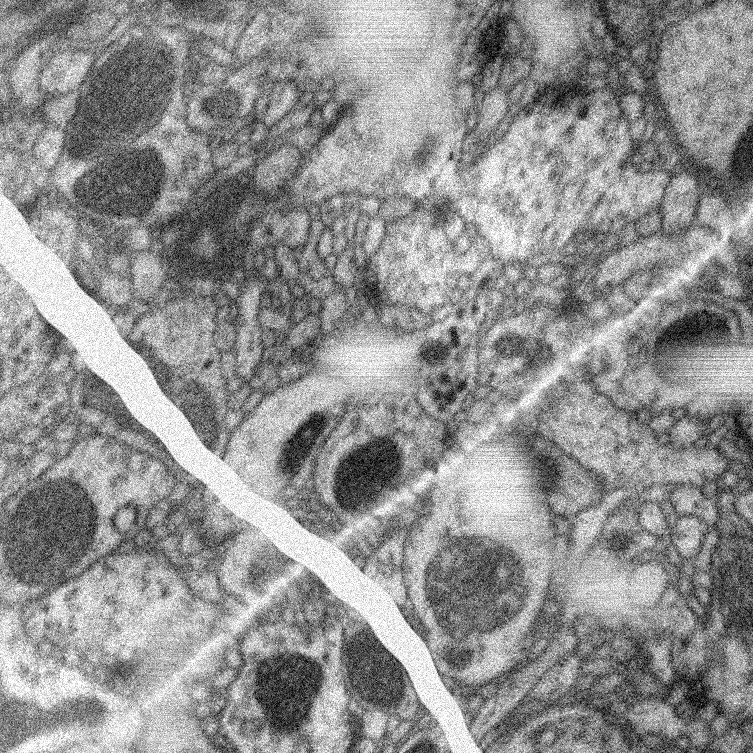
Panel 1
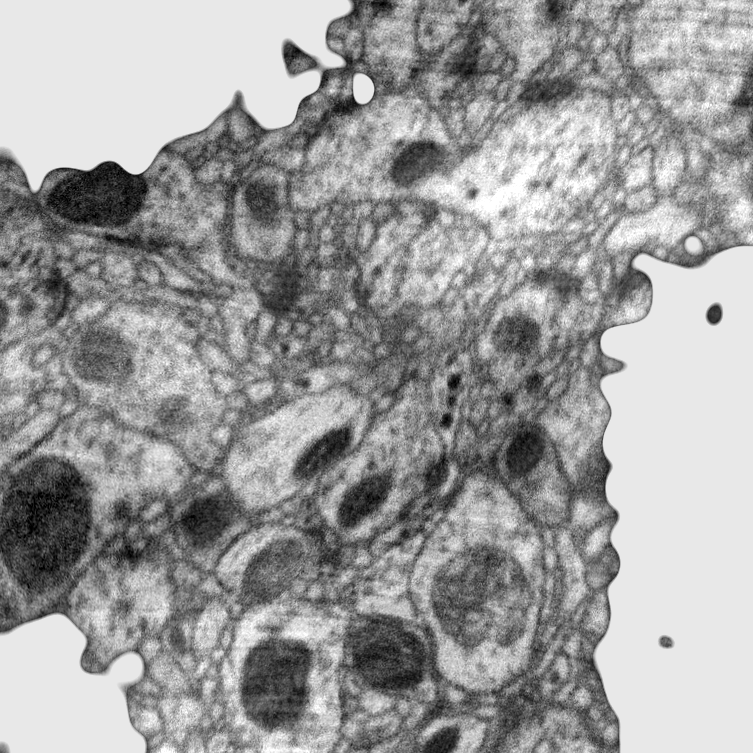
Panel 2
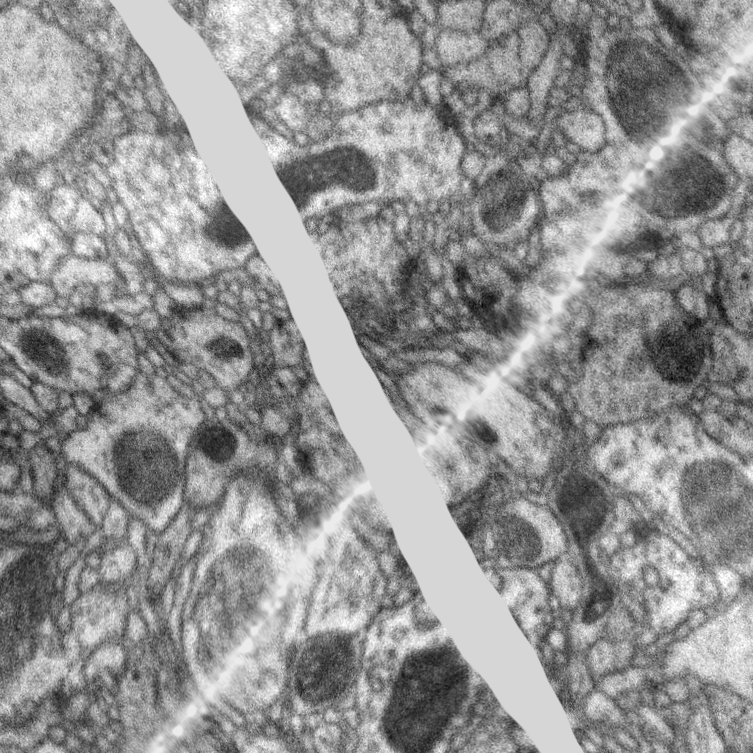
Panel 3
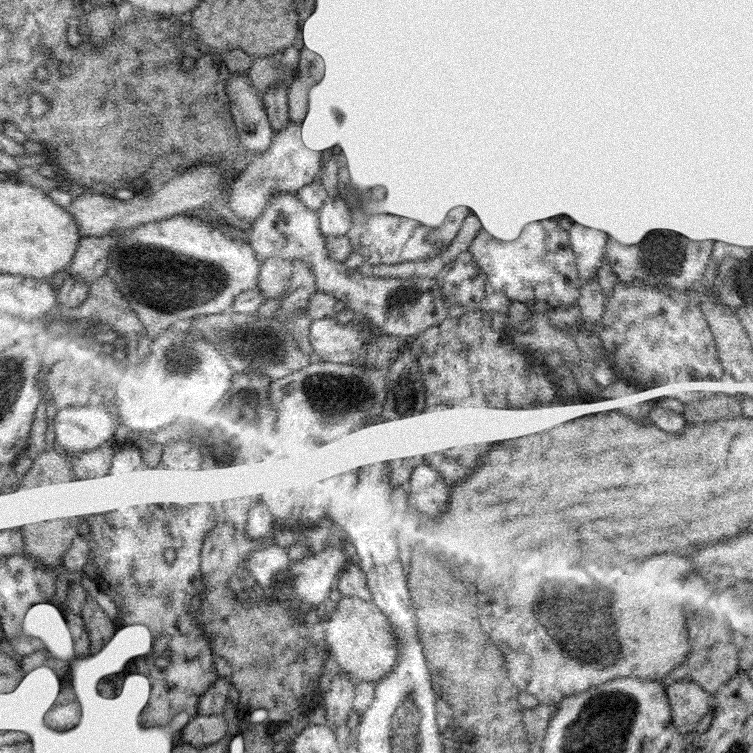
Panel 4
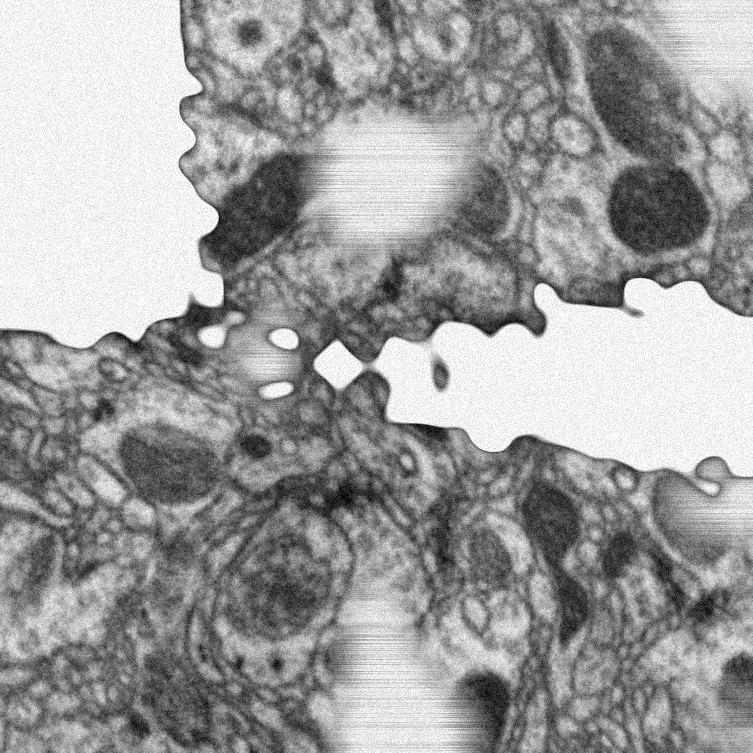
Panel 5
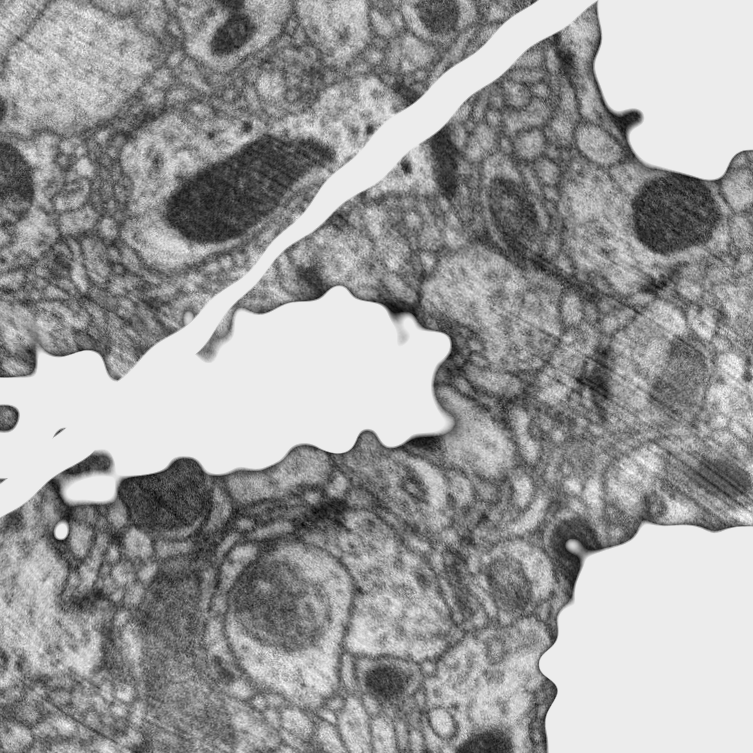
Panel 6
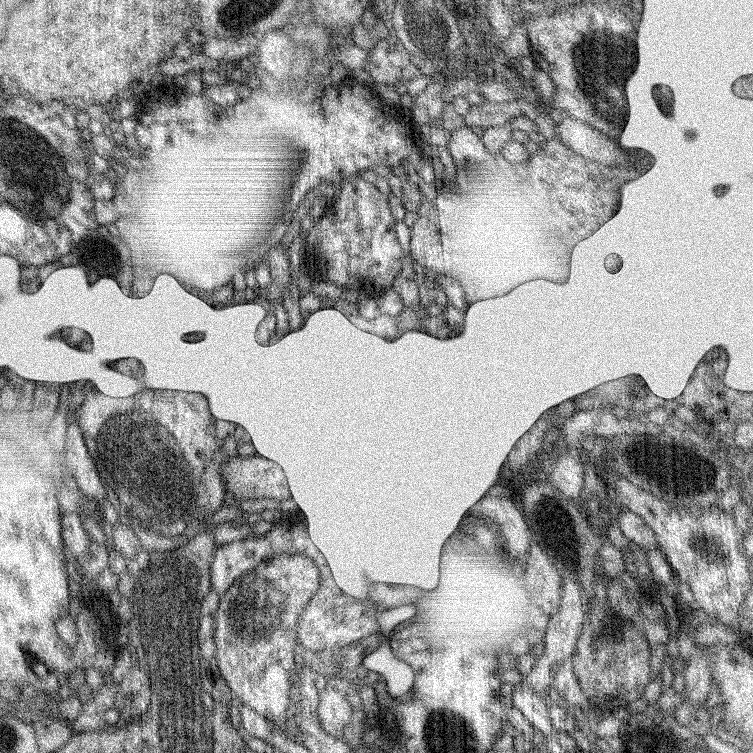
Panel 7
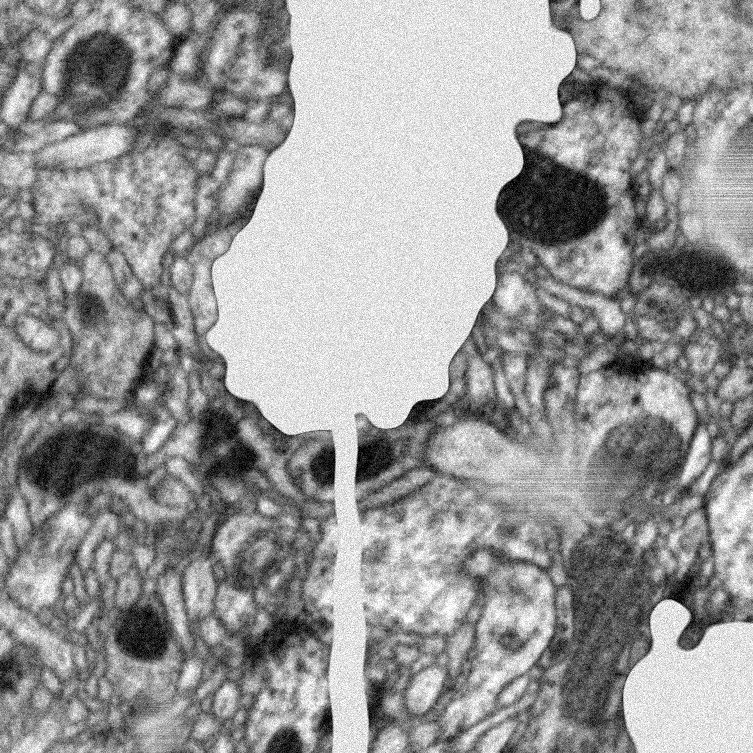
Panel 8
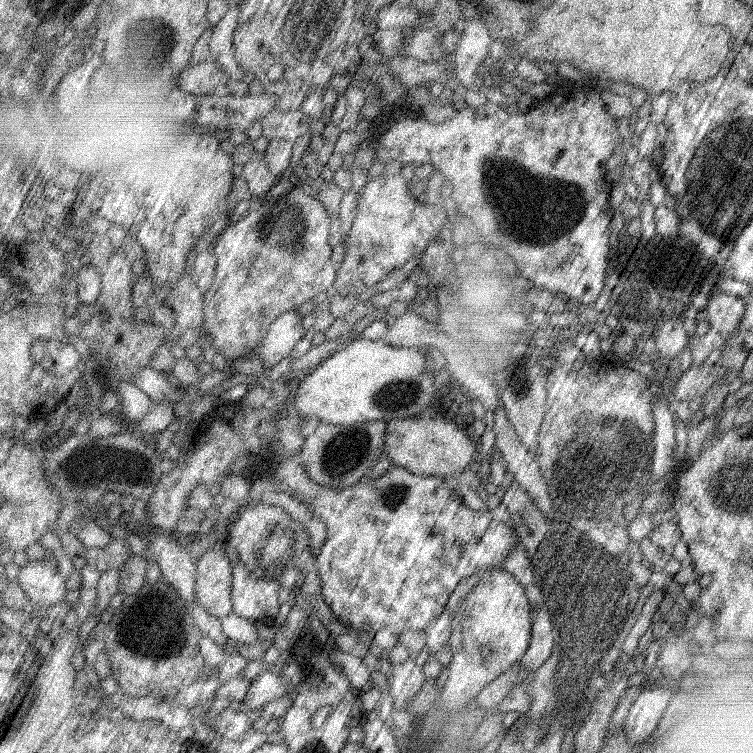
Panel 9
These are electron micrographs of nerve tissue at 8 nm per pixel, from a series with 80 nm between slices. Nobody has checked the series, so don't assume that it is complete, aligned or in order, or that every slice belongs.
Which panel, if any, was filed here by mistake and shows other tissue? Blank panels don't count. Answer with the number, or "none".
4

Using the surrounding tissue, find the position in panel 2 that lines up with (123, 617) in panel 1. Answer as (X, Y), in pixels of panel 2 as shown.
(126, 621)

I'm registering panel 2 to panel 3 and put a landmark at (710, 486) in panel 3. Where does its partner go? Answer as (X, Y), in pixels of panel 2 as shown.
(51, 496)

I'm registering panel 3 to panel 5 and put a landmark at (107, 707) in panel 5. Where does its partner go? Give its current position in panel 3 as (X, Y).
(91, 749)

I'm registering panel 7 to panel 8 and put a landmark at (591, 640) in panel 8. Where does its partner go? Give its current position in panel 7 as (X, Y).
(181, 670)

